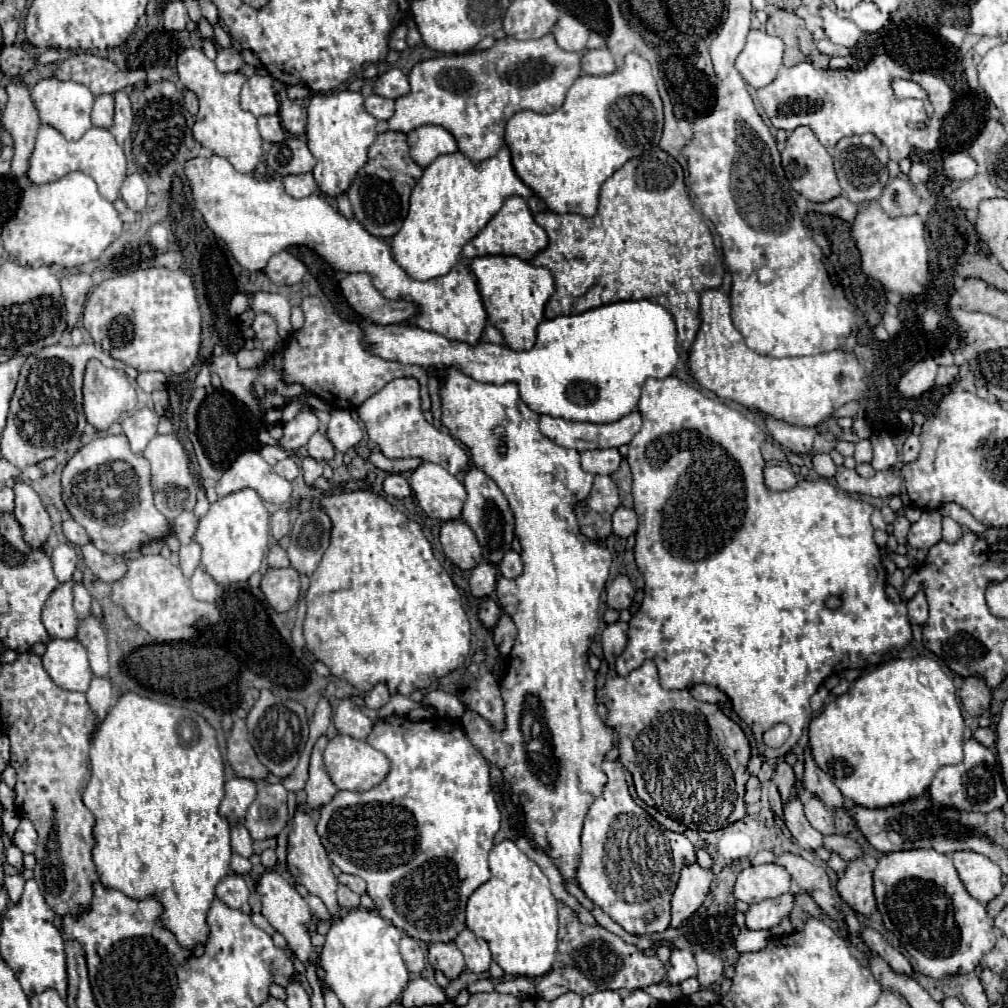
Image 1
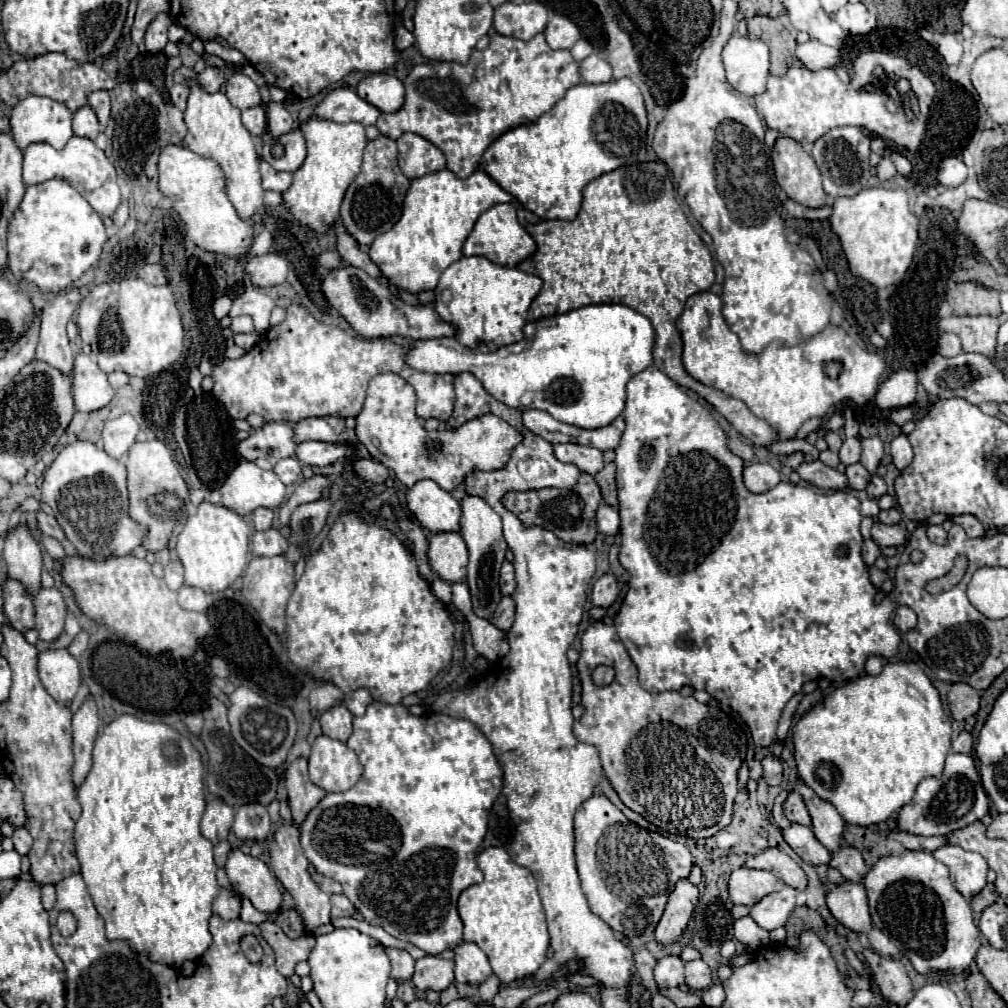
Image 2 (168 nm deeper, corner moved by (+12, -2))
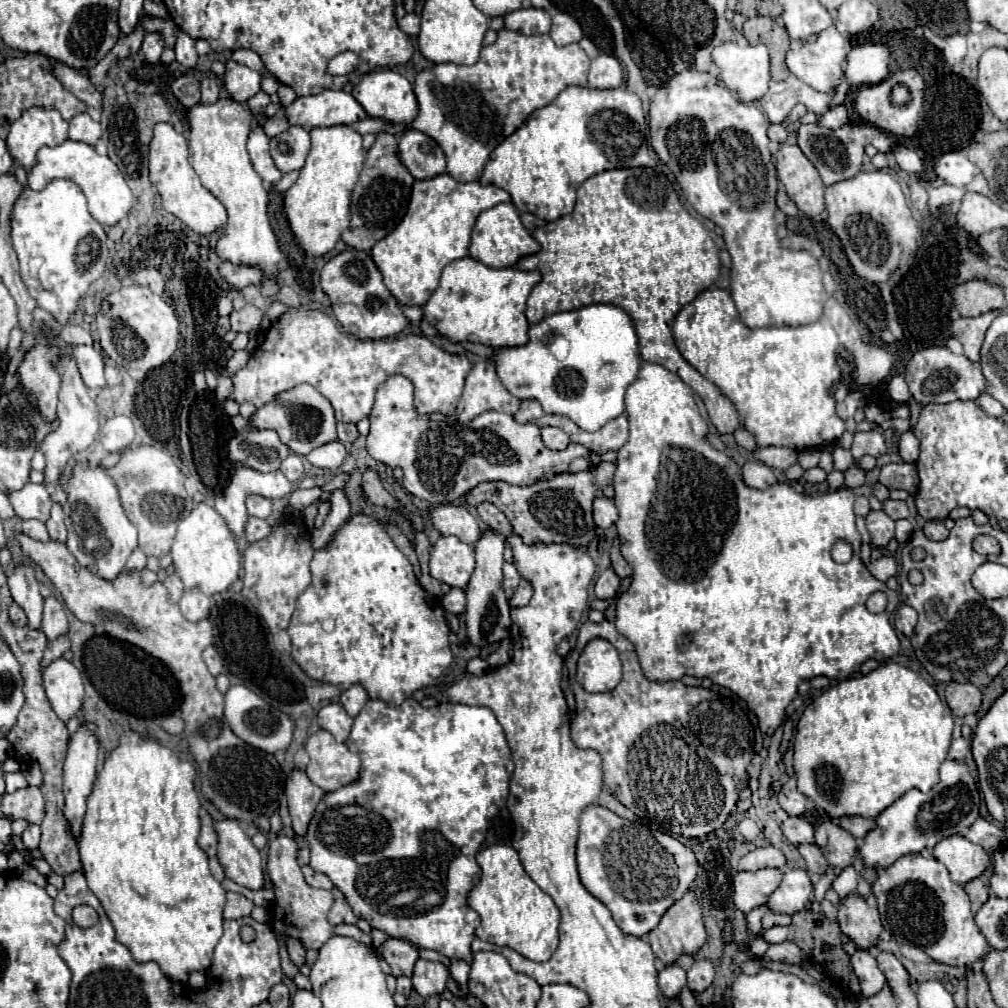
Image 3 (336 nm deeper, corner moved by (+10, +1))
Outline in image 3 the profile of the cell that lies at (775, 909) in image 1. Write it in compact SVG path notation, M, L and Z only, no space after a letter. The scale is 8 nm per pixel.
M791 869L783 875L781 885L773 891L767 905L775 913L795 915L805 907L813 893L811 875L805 869Z

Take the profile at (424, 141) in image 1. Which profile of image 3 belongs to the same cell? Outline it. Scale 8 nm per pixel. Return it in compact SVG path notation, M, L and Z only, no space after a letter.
M407 129L399 139L399 159L415 179L431 179L445 173L445 155L437 143L421 131Z

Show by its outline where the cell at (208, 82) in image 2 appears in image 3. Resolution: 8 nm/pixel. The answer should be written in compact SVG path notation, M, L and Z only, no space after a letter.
M205 77L201 81L201 103L203 105L211 105L219 99L219 85L215 77Z

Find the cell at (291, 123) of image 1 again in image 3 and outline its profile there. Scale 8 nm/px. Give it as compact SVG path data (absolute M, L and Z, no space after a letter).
M269 117L269 119L265 119L265 123L263 123L263 131L265 131L267 137L279 135L279 133L283 133L287 127L289 127L289 123L287 123L283 117Z

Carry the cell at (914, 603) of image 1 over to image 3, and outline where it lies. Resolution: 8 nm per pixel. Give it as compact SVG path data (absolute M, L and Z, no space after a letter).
M899 605L899 609L895 611L895 621L893 621L895 629L909 637L915 629L915 623L917 623L917 611L909 605Z

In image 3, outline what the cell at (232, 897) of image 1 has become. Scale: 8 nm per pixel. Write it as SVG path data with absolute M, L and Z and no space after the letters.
M227 893L227 905L223 911L225 919L241 919L253 911L253 901L249 901L245 895L239 893Z

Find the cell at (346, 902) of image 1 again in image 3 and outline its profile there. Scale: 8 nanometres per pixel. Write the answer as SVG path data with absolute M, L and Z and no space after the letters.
M333 889L333 895L335 895L335 903L333 903L331 911L329 911L329 923L331 923L331 925L341 925L341 923L355 925L355 923L357 923L357 917L355 917L355 913L351 911L349 903L345 901L343 893L337 891L337 889Z

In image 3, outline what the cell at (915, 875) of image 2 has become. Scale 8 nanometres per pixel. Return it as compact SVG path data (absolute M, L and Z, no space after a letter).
M919 853L897 859L879 871L873 893L877 897L881 923L897 943L921 947L939 963L955 967L971 965L987 955L989 943L973 919L967 893L959 883L951 881L945 865L937 859Z

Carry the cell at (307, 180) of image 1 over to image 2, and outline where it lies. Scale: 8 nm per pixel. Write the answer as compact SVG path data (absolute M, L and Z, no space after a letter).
M261 160L261 178L263 178L265 190L275 190L275 192L281 192L281 194L293 184L293 174L277 172L263 160Z

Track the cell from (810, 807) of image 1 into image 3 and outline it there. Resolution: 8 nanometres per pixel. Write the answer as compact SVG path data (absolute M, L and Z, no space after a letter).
M789 777L783 783L783 789L779 793L779 805L789 815L801 815L807 809L807 797L797 791L797 779L795 777Z

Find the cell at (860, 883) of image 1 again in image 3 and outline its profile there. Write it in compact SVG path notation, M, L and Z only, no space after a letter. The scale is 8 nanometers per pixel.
M849 895L841 899L837 921L841 931L859 949L865 949L865 951L877 945L879 933L883 931L879 911L875 907L869 907L867 901L859 895Z

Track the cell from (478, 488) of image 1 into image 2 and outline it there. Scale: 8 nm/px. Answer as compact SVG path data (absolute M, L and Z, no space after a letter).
M465 494L461 500L461 536L469 548L467 584L469 584L471 596L473 596L473 610L481 618L491 618L497 602L501 600L497 582L499 582L499 568L505 560L505 550L507 550L499 514L483 498Z

